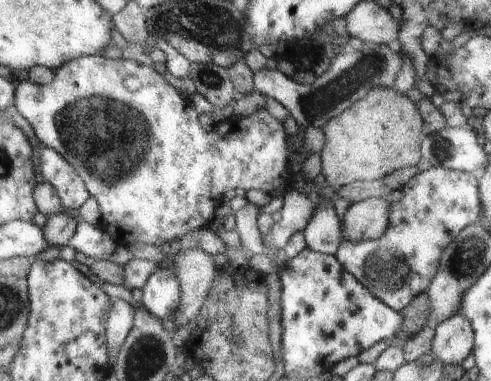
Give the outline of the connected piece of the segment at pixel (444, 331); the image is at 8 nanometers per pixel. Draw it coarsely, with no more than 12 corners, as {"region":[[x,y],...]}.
{"region":[[462,314],[437,324],[431,350],[461,365],[473,352],[473,328]]}

